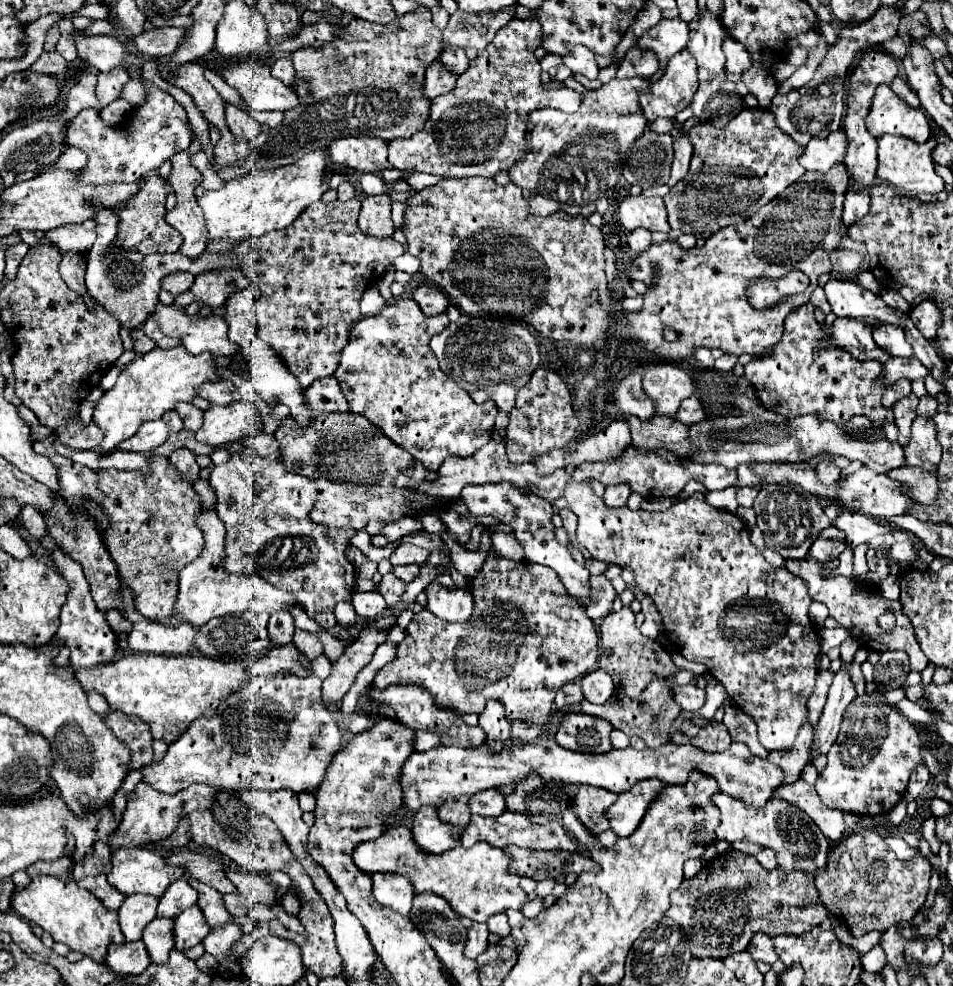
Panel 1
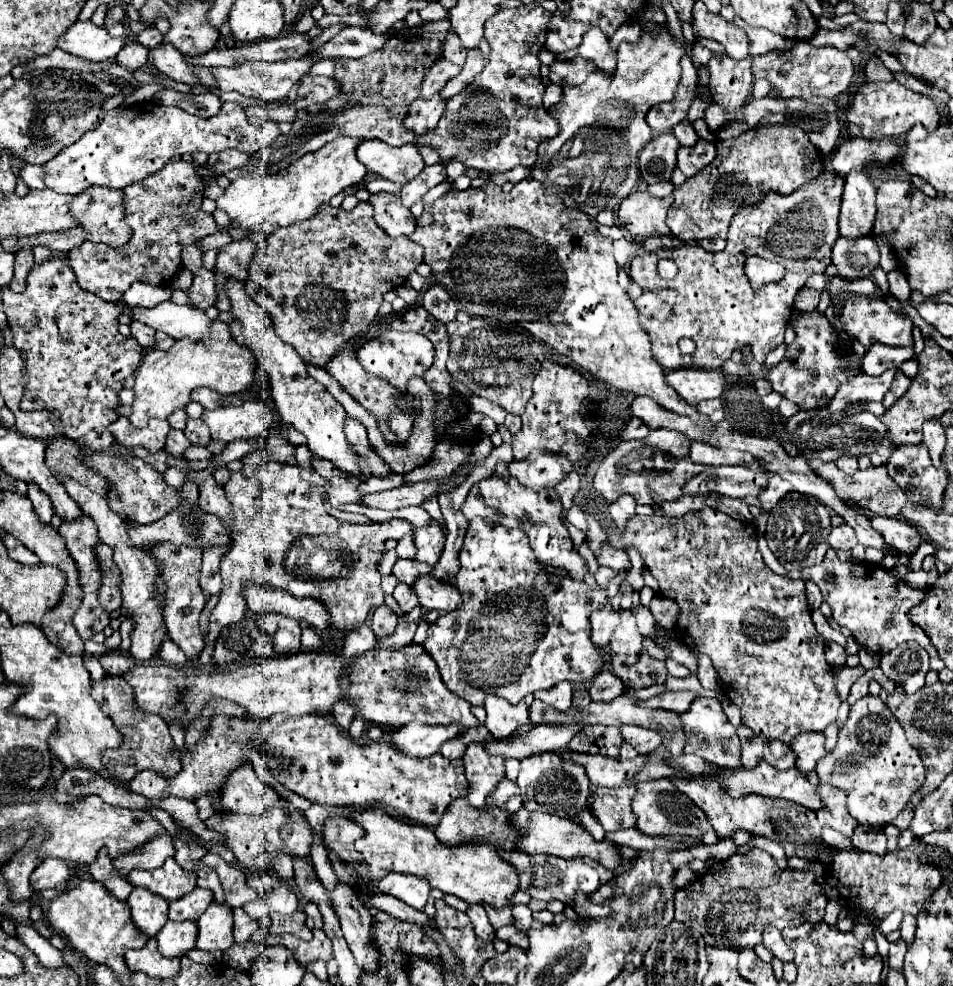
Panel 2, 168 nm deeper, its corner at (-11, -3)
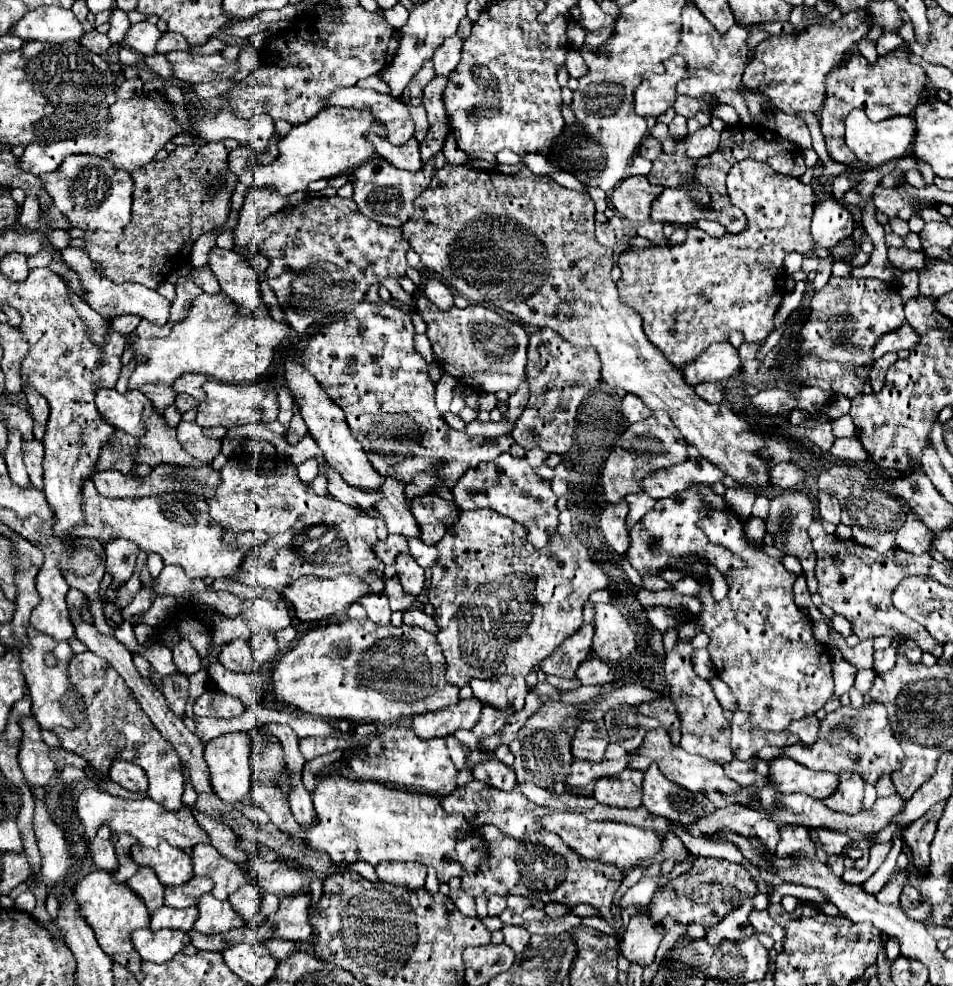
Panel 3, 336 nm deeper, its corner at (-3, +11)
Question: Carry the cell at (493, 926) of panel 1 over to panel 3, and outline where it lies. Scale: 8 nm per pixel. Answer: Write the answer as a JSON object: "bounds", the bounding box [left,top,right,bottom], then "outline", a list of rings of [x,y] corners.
{"bounds":[502,925,530,953],"outline":[[[504,925],[502,933],[504,933],[504,943],[510,945],[516,953],[522,953],[524,947],[528,945],[530,933],[520,925]]]}

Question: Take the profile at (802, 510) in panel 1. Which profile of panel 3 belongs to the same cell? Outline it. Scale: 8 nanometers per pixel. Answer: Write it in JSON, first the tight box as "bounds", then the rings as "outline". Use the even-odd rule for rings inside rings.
{"bounds":[766,491,818,594],"outline":[[[784,491],[782,495],[770,499],[770,513],[766,519],[766,529],[770,533],[774,533],[776,545],[788,555],[792,555],[802,563],[804,567],[804,575],[808,579],[808,590],[811,594],[816,594],[818,589],[818,581],[814,579],[814,565],[816,565],[816,553],[812,549],[810,537],[808,537],[808,527],[814,521],[814,503],[812,499],[802,493],[802,491]],[[772,509],[778,509],[780,513],[772,513]]]}

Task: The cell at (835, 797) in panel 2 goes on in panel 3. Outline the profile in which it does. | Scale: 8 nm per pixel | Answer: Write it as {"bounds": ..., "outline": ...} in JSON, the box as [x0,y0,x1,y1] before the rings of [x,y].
{"bounds":[822,771,864,815],"outline":[[[840,771],[840,789],[832,793],[832,797],[826,797],[822,803],[832,811],[842,811],[848,815],[854,815],[860,811],[862,795],[864,795],[864,781],[860,775],[852,771]]]}

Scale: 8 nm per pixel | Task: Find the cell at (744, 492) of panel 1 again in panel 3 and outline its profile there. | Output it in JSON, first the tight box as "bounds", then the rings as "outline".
{"bounds":[772,463,806,489],"outline":[[[778,463],[772,467],[772,487],[774,489],[794,489],[806,477],[804,469],[798,463]]]}

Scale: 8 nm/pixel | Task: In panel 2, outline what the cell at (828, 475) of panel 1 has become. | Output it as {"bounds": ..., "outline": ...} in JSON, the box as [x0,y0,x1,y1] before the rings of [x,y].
{"bounds":[836,455,858,473],"outline":[[[842,455],[838,461],[836,461],[836,465],[842,469],[842,471],[846,471],[846,473],[854,473],[856,469],[858,469],[858,461],[856,461],[858,457],[852,457],[852,455]]]}

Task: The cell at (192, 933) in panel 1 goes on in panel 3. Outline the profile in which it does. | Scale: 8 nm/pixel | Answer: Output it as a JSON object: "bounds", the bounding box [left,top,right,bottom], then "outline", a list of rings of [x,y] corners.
{"bounds":[194,895,242,935],"outline":[[[204,895],[198,901],[198,919],[194,921],[194,929],[204,935],[214,935],[222,931],[230,931],[232,927],[242,927],[242,917],[232,909],[228,901],[220,901],[214,895]]]}

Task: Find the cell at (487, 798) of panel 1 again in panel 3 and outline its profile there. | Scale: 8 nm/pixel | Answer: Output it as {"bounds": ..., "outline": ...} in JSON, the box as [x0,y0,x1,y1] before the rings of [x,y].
{"bounds":[472,759,516,791],"outline":[[[498,759],[478,763],[472,769],[472,773],[474,773],[474,779],[486,785],[492,785],[496,789],[502,789],[502,791],[512,791],[516,785],[516,773],[512,773],[512,767],[500,763]]]}

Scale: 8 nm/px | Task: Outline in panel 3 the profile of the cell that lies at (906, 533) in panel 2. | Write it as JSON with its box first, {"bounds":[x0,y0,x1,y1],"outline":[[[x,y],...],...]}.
{"bounds":[896,513,930,555],"outline":[[[908,513],[902,529],[896,533],[896,545],[908,553],[922,555],[930,549],[930,529],[924,529],[924,523],[914,513]]]}

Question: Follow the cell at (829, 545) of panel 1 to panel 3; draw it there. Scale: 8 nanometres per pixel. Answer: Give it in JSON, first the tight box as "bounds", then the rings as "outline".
{"bounds":[818,493,842,525],"outline":[[[826,493],[818,495],[818,509],[820,509],[820,517],[828,523],[838,525],[840,523],[840,513],[842,513],[842,505],[838,503],[836,497],[830,497]]]}

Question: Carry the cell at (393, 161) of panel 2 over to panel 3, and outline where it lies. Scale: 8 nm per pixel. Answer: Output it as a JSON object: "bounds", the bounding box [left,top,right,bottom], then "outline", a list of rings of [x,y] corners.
{"bounds":[368,135,422,171],"outline":[[[368,135],[368,141],[372,141],[374,151],[378,157],[384,157],[390,165],[394,165],[396,169],[408,169],[408,171],[418,171],[422,167],[422,159],[420,159],[420,145],[416,143],[416,139],[410,139],[404,145],[394,145],[390,143],[386,137],[380,135]]]}

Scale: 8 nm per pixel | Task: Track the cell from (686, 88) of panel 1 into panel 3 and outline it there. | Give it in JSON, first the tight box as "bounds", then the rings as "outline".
{"bounds":[634,55,688,117],"outline":[[[674,55],[668,61],[668,69],[662,75],[644,75],[634,95],[636,113],[640,117],[658,117],[666,113],[666,109],[670,109],[676,101],[676,83],[686,78],[688,73],[684,69],[684,57],[680,55]]]}

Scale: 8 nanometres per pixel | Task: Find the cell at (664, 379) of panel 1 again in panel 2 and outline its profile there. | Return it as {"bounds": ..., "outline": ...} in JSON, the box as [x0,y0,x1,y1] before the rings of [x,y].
{"bounds":[666,369,726,405],"outline":[[[680,369],[666,373],[666,383],[692,405],[698,405],[706,399],[716,399],[722,395],[726,385],[724,371],[704,371],[704,369]]]}

